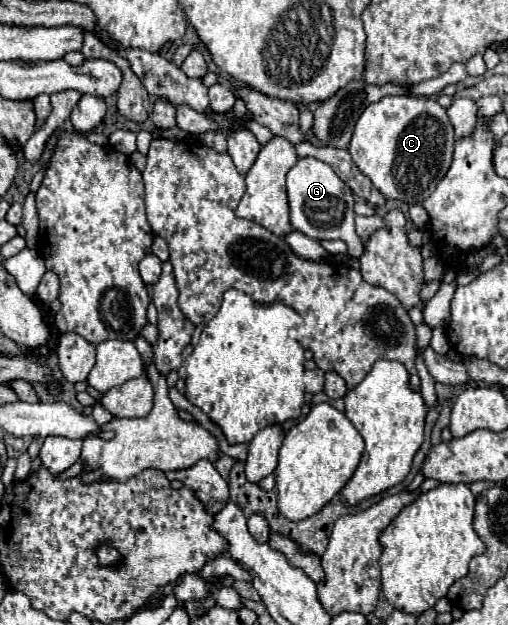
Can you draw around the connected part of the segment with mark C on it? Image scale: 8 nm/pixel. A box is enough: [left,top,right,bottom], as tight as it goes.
[349,96,455,204]

